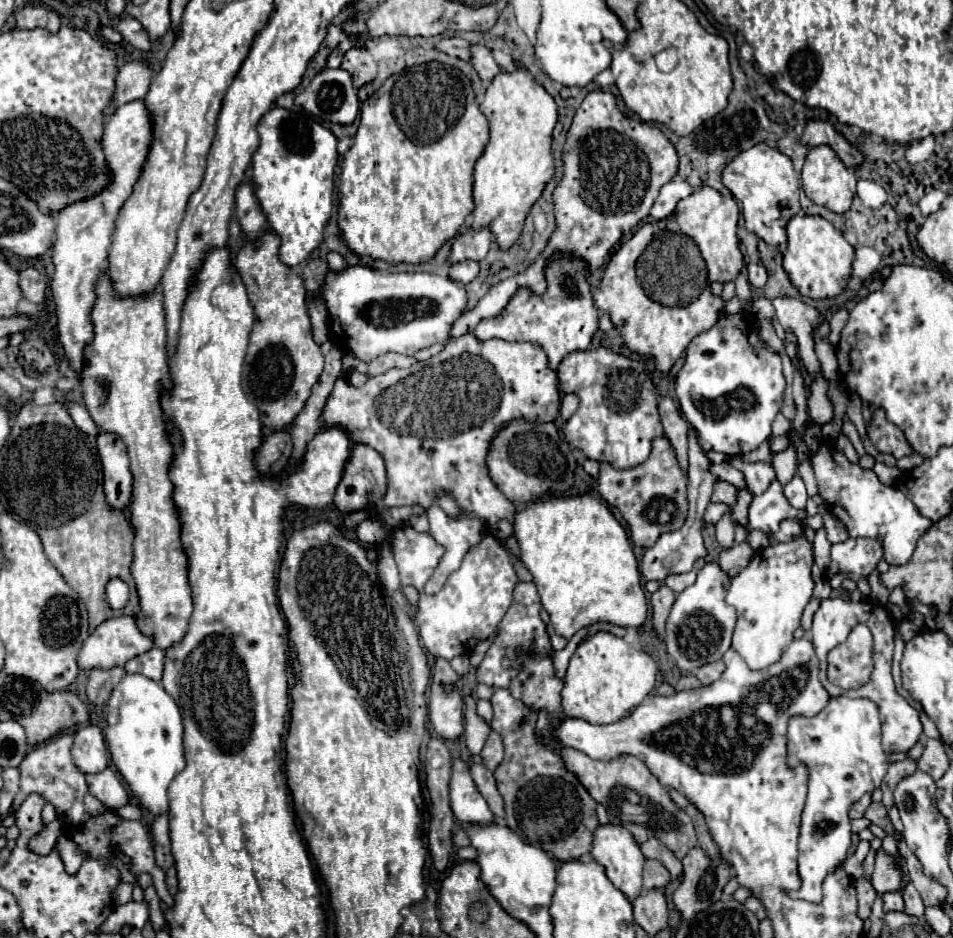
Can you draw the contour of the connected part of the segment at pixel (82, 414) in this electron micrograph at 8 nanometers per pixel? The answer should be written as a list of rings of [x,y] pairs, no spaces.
[[[71,405],[71,407],[69,407],[69,415],[71,415],[71,419],[75,421],[75,425],[77,425],[83,433],[87,433],[87,435],[91,435],[91,437],[97,437],[97,435],[99,435],[99,427],[97,427],[97,425],[93,423],[93,419],[89,417],[85,405]]]

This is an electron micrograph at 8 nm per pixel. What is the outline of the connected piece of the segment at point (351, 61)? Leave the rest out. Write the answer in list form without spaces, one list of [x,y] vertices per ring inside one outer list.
[[[351,47],[343,57],[341,69],[345,69],[351,75],[355,87],[373,81],[377,75],[377,63],[365,47]]]

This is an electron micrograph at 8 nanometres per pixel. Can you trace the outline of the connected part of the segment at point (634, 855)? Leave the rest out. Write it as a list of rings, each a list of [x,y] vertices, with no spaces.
[[[599,825],[597,831],[593,833],[593,847],[591,847],[591,857],[601,863],[601,867],[605,869],[609,881],[627,895],[629,901],[633,901],[639,893],[641,893],[641,873],[643,873],[643,863],[645,857],[641,855],[639,843],[633,839],[633,835],[621,827],[621,825]]]

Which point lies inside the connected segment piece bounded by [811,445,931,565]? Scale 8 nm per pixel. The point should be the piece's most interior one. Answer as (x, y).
(867, 508)

